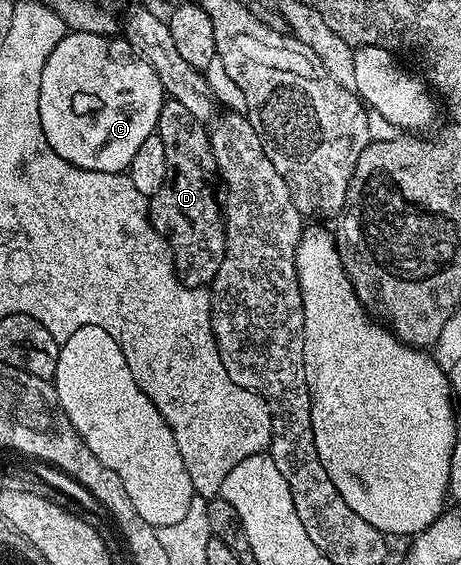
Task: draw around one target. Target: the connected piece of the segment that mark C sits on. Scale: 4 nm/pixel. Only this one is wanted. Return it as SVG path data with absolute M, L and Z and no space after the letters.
M68 32L52 48L52 56L48 56L40 76L40 124L48 144L76 168L117 174L129 171L140 144L158 128L158 111L152 106L150 110L150 93L156 90L155 82L152 64L139 56L125 37Z

